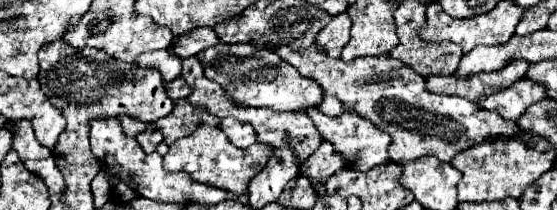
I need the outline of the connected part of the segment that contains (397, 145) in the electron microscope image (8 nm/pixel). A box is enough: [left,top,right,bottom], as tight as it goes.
[276,43,516,163]

